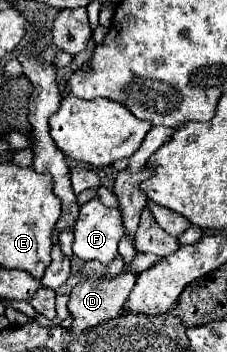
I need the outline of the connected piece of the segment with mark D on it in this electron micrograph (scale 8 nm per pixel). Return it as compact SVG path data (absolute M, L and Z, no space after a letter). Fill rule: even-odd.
M124 272L124 274L118 274L116 278L112 280L80 280L72 292L70 292L70 300L68 300L68 312L70 316L74 318L74 322L70 324L68 332L78 336L82 334L84 330L90 330L98 324L104 324L106 320L112 320L120 314L126 298L130 296L132 288L136 284L136 274L132 272Z

